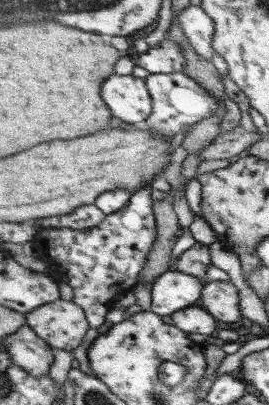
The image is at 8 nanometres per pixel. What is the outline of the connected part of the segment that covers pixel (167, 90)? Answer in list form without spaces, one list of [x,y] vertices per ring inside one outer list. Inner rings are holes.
[[[184,72],[178,73],[150,73],[145,80],[150,95],[153,99],[153,110],[147,119],[147,127],[158,136],[172,138],[180,131],[188,131],[186,138],[192,128],[203,119],[212,117],[219,111],[221,105],[212,92],[209,92],[200,85],[200,82],[193,80]]]

